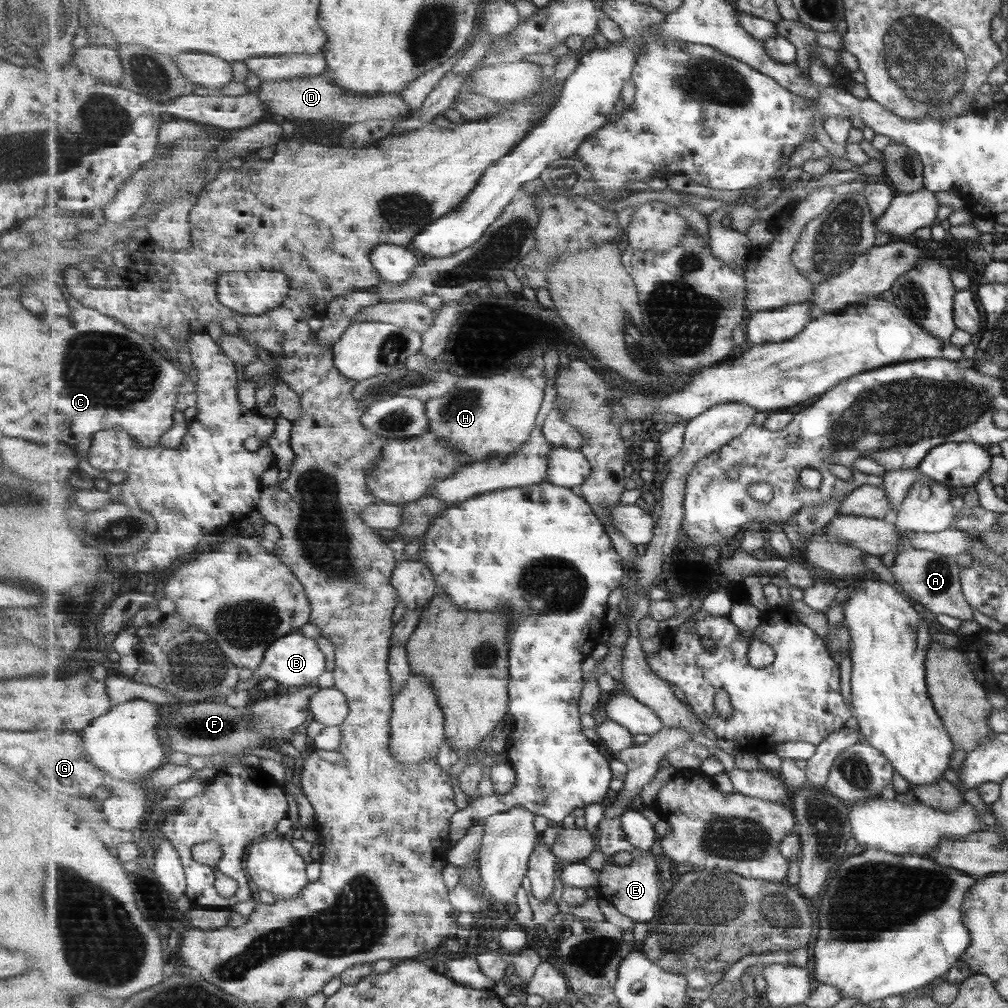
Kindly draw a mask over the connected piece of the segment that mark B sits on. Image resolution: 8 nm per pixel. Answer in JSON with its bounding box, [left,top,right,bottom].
[253,631,329,689]

